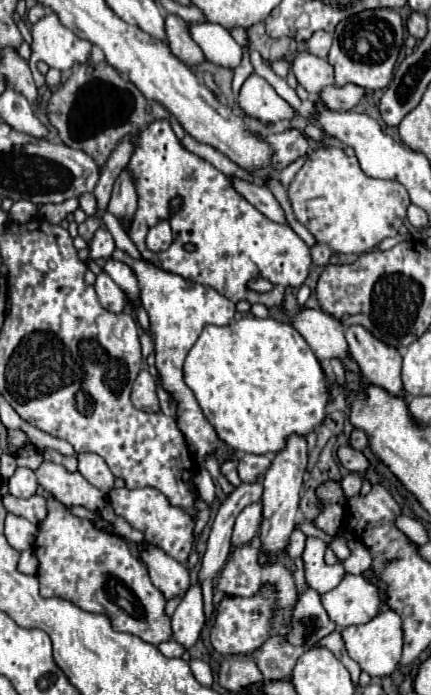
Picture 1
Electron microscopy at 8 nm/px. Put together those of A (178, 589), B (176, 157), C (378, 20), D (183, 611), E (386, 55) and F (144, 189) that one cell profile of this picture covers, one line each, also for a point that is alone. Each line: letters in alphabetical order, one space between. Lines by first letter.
A
B F
C E
D

